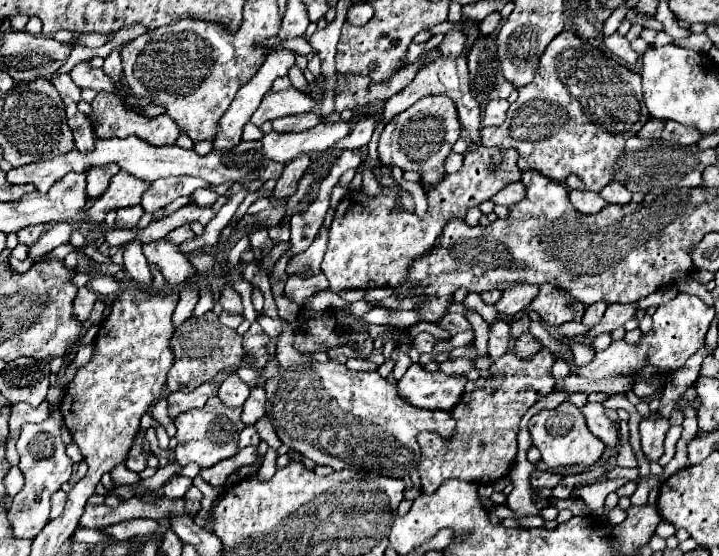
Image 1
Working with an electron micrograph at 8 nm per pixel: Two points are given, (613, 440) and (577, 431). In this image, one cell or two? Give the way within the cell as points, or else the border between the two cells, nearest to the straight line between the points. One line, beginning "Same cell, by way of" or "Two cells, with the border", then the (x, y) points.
Two cells, with the border (581, 409), (588, 429), (598, 439), (603, 441), (606, 449)

